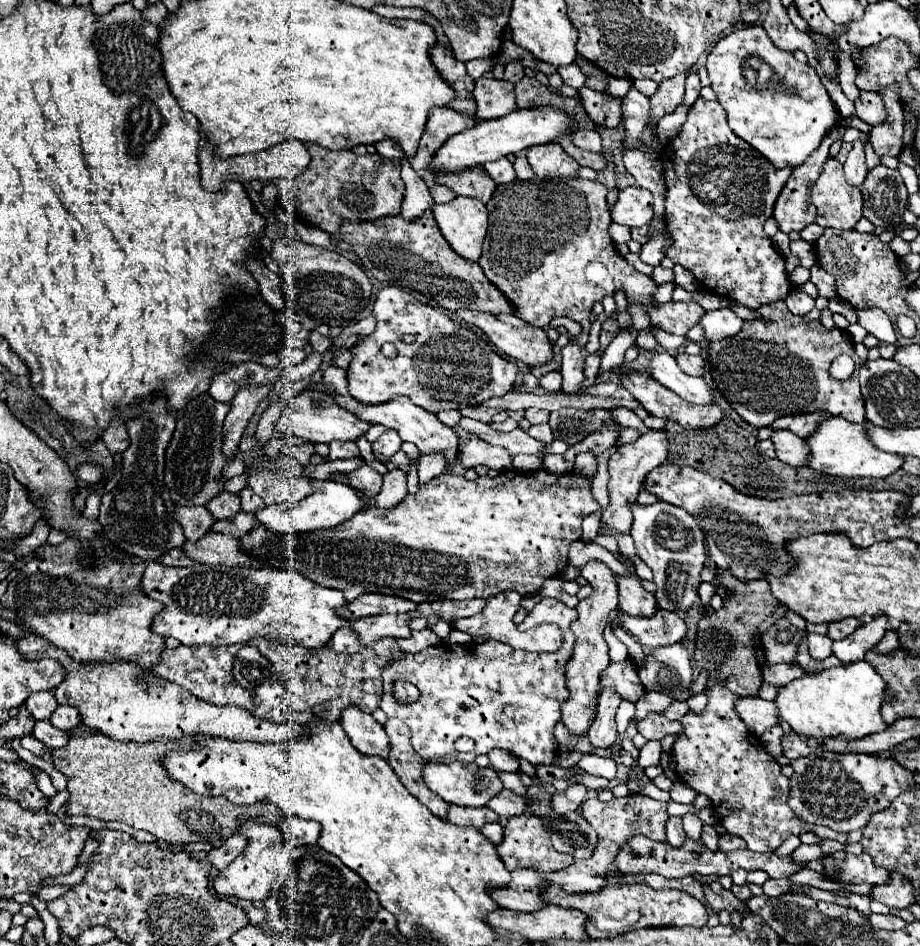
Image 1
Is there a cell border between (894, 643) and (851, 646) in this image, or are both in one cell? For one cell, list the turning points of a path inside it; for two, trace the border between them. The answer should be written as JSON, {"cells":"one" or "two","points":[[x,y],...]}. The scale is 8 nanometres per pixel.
{"cells":"two","points":[[875,649],[876,645],[879,645],[879,642],[882,640],[882,637],[884,637],[884,635],[887,633],[887,630]]}

